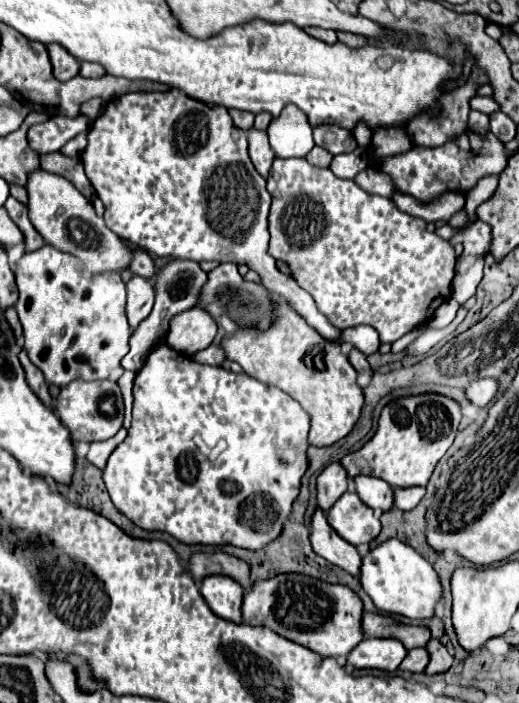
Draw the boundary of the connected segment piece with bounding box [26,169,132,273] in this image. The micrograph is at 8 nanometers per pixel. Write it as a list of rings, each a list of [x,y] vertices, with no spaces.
[[[34,169],[28,173],[26,191],[32,225],[46,239],[46,243],[76,255],[88,271],[128,271],[128,263],[132,259],[130,247],[120,243],[120,237],[106,227],[104,219],[96,215],[92,203],[76,187],[72,187],[68,179],[44,169]]]

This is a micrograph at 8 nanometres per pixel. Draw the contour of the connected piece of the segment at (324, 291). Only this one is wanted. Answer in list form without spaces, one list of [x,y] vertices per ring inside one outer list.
[[[276,157],[274,163],[272,163],[270,175],[268,175],[268,191],[272,193],[272,205],[270,205],[270,217],[268,217],[272,239],[270,239],[270,249],[268,251],[274,259],[282,259],[282,261],[288,263],[296,283],[314,297],[318,311],[324,313],[326,319],[334,327],[354,327],[354,325],[366,323],[366,325],[372,325],[378,331],[382,343],[394,343],[398,337],[402,337],[404,333],[408,333],[416,325],[426,323],[434,315],[434,311],[450,297],[450,283],[452,283],[452,277],[454,277],[454,263],[456,263],[454,247],[448,241],[440,239],[436,233],[430,233],[426,229],[424,221],[402,213],[390,199],[380,197],[380,195],[370,195],[370,193],[362,191],[354,181],[338,179],[338,177],[334,177],[334,173],[330,169],[320,171],[318,167],[310,165],[306,159],[282,159],[282,157]]]

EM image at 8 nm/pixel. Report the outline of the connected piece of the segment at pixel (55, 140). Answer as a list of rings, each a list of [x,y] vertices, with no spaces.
[[[86,115],[78,117],[52,117],[44,123],[32,125],[28,129],[28,143],[36,153],[52,153],[60,151],[74,135],[88,131],[92,125],[92,119]]]

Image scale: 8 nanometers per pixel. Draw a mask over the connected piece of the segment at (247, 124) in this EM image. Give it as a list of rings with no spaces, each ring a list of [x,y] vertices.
[[[236,111],[236,115],[232,115],[232,119],[234,119],[234,123],[240,127],[240,129],[244,129],[244,131],[248,131],[252,125],[254,125],[254,115],[252,113],[244,113],[244,111]]]

